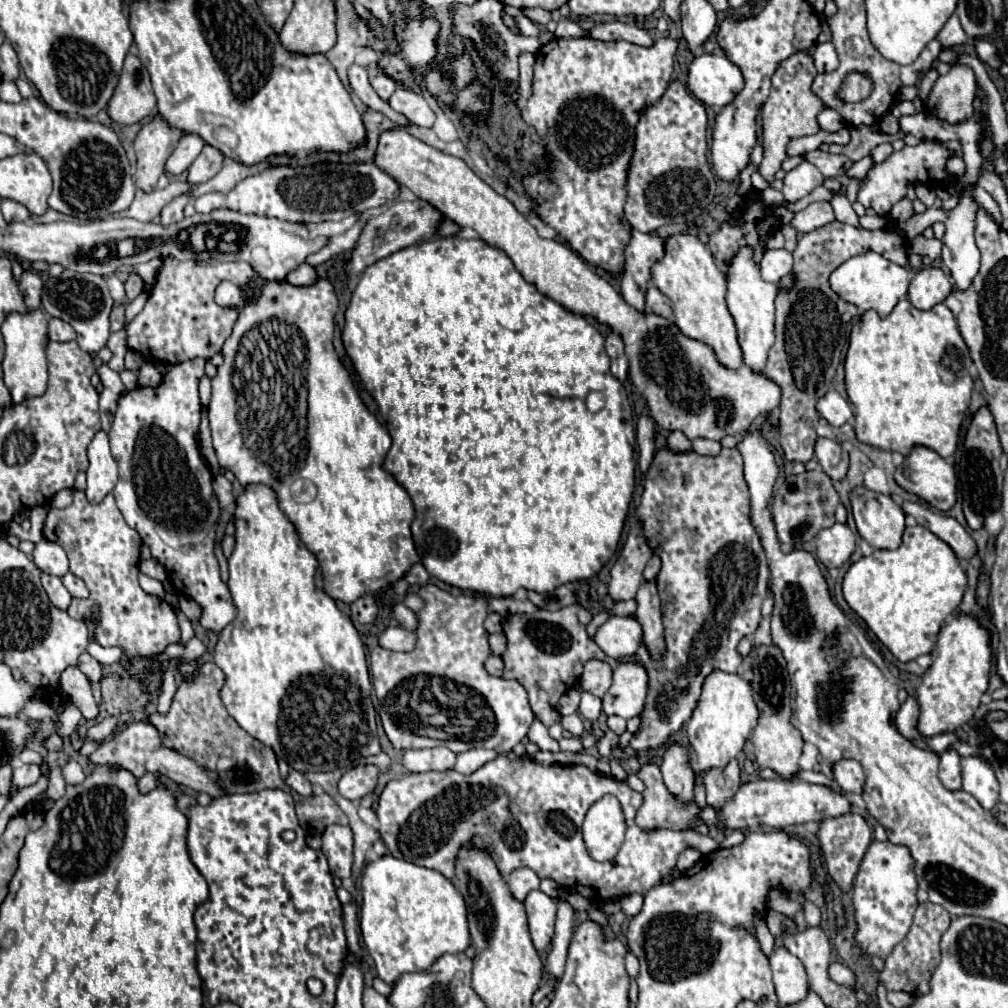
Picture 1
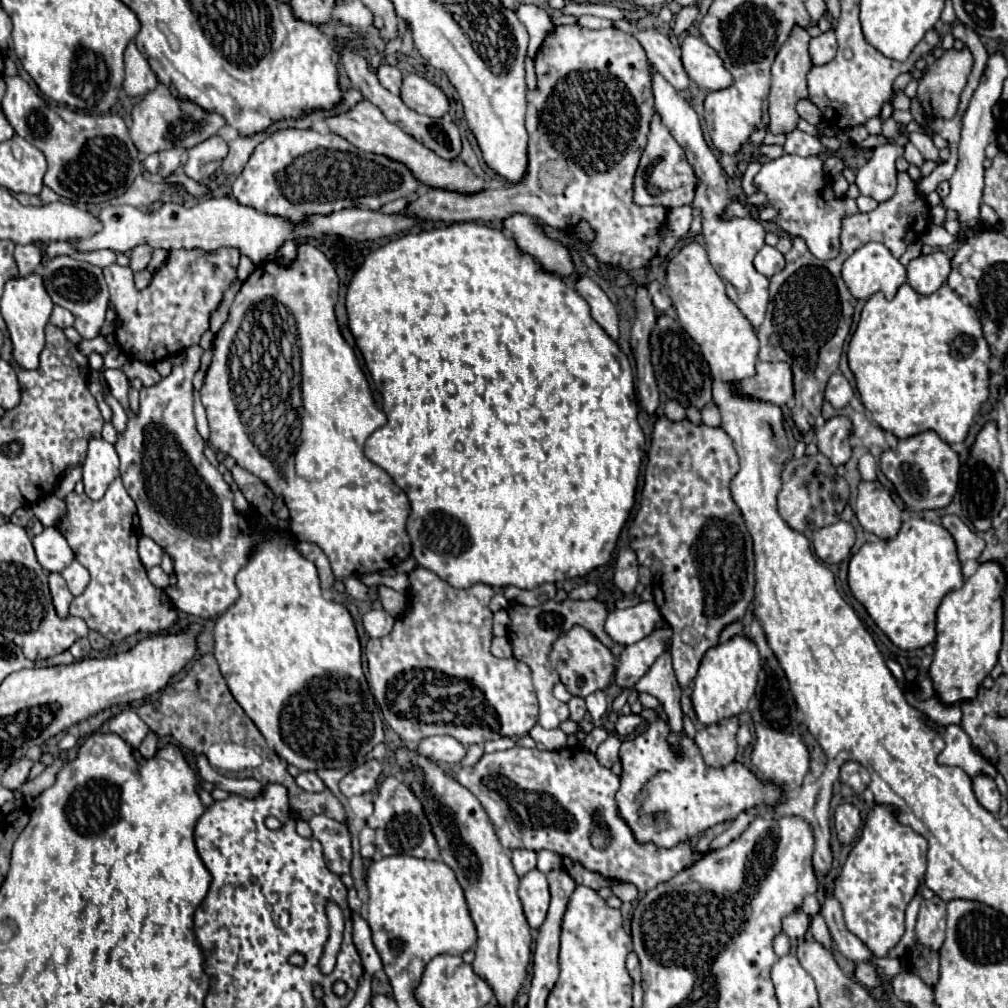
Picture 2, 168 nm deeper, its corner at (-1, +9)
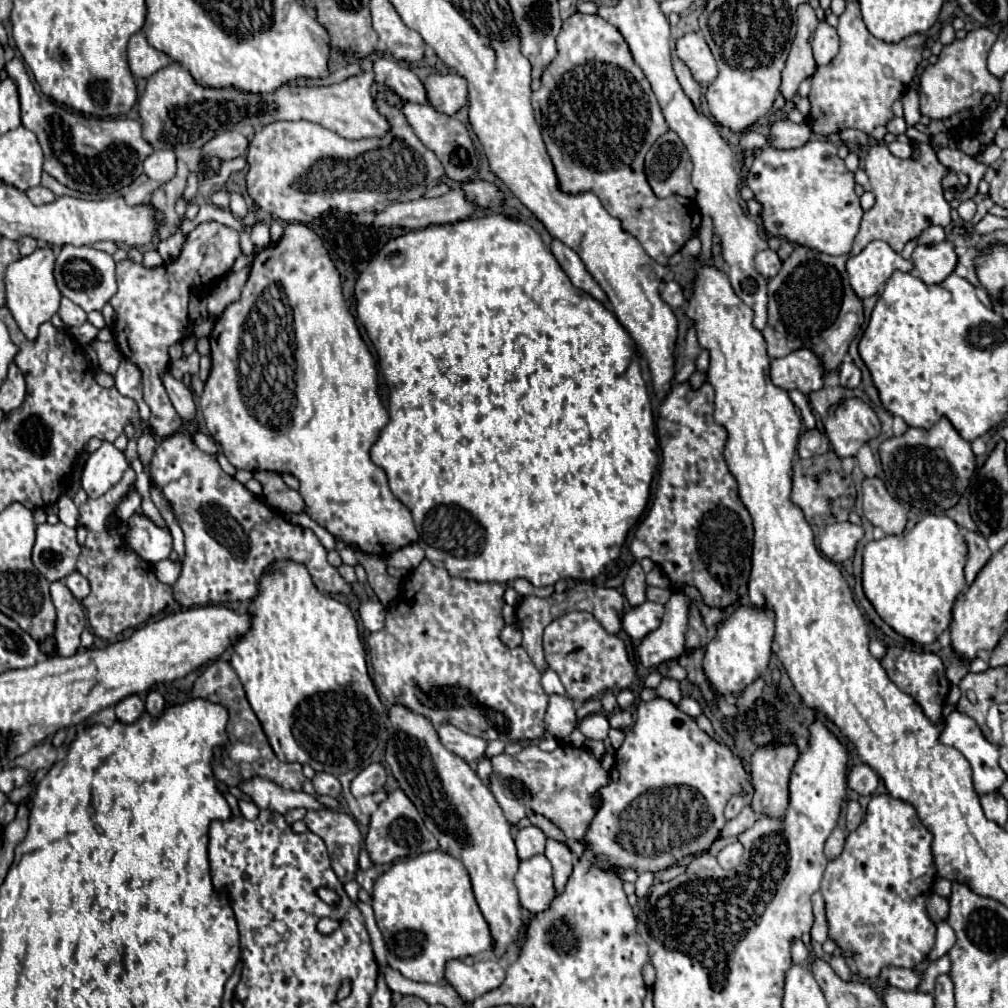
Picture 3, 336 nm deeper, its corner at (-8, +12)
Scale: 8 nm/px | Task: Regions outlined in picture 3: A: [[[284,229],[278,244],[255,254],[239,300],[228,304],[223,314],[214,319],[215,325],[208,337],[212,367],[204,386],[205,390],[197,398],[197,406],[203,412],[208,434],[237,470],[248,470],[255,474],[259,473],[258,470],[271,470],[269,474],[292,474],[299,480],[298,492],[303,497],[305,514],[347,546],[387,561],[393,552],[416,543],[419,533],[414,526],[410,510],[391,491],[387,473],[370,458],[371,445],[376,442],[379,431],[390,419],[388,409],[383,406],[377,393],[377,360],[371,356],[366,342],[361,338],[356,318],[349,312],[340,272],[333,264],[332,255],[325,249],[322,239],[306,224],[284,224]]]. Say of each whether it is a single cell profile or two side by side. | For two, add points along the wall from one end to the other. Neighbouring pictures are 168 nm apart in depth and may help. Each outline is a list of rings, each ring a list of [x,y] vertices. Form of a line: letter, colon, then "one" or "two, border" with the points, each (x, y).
A: one

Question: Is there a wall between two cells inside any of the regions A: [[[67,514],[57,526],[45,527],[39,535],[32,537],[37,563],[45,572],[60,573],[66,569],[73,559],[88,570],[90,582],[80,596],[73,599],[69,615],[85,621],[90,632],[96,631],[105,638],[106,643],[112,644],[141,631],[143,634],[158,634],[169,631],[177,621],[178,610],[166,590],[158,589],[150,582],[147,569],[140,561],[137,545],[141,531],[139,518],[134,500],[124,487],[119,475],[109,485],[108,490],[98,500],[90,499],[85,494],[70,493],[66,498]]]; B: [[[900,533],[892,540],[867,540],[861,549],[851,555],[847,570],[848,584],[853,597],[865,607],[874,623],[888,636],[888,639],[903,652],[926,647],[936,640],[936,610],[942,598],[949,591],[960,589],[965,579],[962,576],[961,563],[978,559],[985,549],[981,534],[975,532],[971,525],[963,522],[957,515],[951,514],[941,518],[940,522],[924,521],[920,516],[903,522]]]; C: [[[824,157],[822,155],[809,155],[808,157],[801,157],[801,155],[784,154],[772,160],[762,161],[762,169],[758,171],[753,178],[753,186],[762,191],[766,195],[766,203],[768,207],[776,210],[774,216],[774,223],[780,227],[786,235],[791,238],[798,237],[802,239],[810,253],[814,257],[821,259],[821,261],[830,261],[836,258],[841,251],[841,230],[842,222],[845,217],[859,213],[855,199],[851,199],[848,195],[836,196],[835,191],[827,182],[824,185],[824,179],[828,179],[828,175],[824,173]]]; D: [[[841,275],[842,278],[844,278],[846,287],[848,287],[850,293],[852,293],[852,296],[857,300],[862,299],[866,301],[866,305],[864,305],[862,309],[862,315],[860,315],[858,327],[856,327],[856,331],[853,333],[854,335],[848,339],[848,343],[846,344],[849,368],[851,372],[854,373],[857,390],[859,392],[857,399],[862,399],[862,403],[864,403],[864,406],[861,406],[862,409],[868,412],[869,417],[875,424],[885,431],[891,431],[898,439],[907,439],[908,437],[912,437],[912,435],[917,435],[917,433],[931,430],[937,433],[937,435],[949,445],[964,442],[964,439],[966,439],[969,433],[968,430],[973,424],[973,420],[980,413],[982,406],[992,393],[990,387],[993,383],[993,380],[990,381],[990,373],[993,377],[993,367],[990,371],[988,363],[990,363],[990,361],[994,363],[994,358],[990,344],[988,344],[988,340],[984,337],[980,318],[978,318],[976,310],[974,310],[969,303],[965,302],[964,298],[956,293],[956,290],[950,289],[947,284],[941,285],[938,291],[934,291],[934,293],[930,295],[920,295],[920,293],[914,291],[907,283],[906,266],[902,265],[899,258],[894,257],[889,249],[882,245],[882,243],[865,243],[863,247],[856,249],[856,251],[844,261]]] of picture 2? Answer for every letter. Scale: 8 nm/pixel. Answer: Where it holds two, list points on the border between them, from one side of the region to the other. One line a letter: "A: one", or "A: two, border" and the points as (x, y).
A: two, border (57, 526), (66, 541), (75, 556)
B: two, border (940, 522), (954, 540), (956, 553), (961, 562)
C: one
D: two, border (906, 283), (904, 282), (889, 299), (880, 291), (876, 291), (866, 301)

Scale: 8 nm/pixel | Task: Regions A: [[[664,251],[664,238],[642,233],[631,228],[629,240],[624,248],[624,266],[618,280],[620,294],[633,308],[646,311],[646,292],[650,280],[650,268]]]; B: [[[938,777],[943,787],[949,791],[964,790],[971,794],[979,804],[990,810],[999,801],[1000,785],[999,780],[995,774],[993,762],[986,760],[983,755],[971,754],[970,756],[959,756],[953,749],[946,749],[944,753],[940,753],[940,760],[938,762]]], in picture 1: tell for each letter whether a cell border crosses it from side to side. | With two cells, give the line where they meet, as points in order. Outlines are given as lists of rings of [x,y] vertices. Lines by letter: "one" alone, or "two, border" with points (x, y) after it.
A: one
B: two, border (960, 756), (961, 772), (962, 788)

